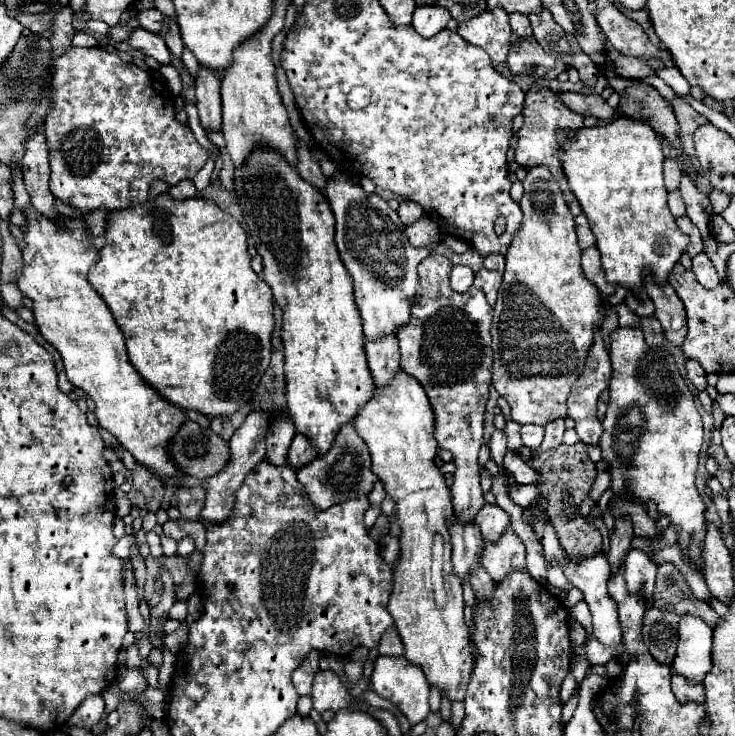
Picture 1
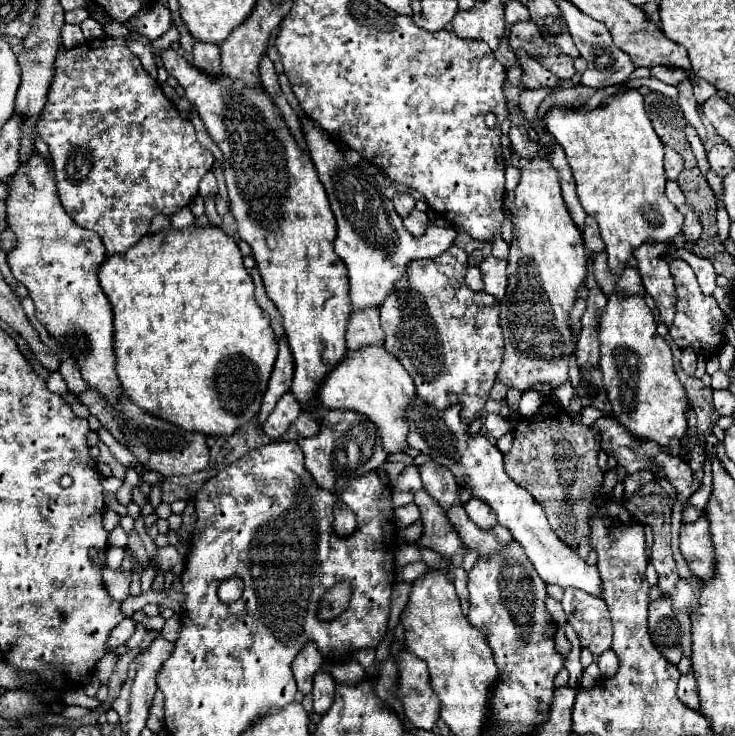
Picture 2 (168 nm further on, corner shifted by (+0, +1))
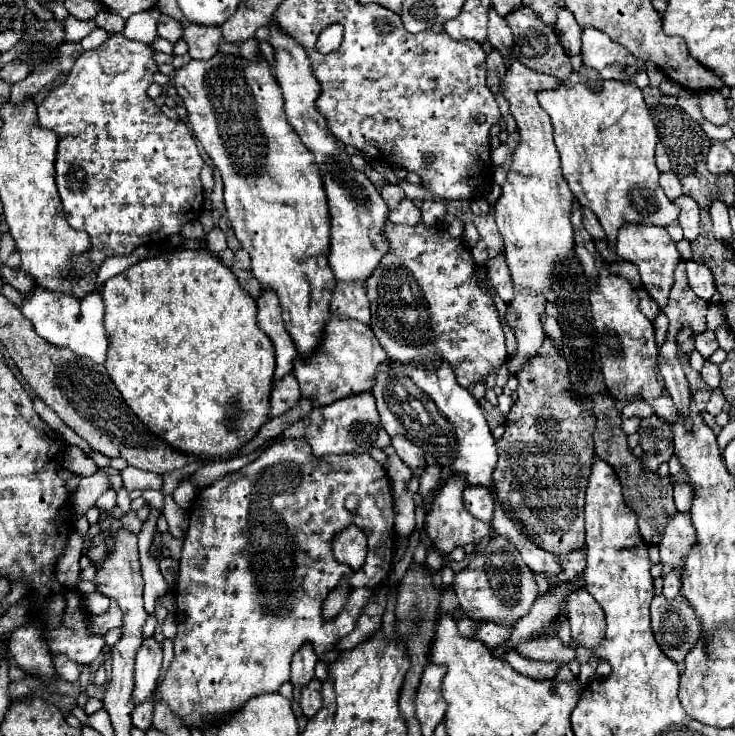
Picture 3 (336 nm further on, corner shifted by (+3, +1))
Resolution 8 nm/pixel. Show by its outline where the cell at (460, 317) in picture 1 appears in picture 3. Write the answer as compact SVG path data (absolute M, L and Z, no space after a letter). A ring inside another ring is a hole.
M422 223L416 227L406 225L388 225L384 227L390 239L390 253L380 261L376 273L366 281L368 299L372 309L372 331L386 353L400 365L408 365L412 369L436 371L442 363L448 363L462 387L470 387L474 383L486 383L486 379L506 363L506 337L502 331L498 309L488 293L484 293L474 281L474 259L470 249L462 239L454 239L446 233L442 225L432 229Z

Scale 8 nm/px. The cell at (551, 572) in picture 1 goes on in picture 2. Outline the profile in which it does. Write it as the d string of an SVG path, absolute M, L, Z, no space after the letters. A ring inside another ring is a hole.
M565 589L561 601L563 611L567 615L567 623L579 635L581 645L589 649L593 655L609 651L613 629L605 601L585 591L579 591L579 595L575 595L573 591L575 589Z

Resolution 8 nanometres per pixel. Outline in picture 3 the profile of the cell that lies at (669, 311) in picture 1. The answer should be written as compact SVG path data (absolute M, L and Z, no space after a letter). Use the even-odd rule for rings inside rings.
M628 225L628 229L620 229L616 253L624 261L632 261L642 277L642 285L646 287L648 295L658 303L660 309L666 307L670 297L670 287L674 283L674 269L682 261L680 253L676 251L676 243L670 239L666 229L654 225Z

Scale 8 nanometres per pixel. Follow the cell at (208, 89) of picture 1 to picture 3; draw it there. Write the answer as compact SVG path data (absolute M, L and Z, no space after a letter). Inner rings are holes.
M186 25L184 39L188 43L188 55L192 59L212 59L218 53L222 33L220 33L220 27Z

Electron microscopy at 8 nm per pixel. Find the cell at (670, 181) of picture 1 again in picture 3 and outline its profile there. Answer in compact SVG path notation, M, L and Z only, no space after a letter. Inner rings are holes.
M660 142L656 145L656 163L658 163L658 169L660 171L670 171L672 165L670 165L670 159L668 159L668 154L664 151L664 147L660 145Z

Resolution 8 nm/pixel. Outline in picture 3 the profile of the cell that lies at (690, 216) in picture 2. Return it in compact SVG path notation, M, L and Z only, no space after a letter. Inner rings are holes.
M686 195L678 197L674 203L680 207L678 221L684 229L684 239L694 241L700 235L700 209L698 209L698 203L692 197L686 197Z

